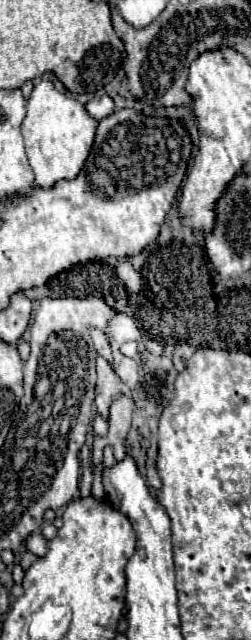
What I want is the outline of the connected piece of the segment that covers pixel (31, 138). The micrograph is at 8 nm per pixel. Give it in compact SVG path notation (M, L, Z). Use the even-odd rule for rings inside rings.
M48 80L34 86L26 108L28 112L22 122L22 136L34 172L34 184L50 190L60 180L74 180L90 154L98 122L84 110L84 104L58 92Z

